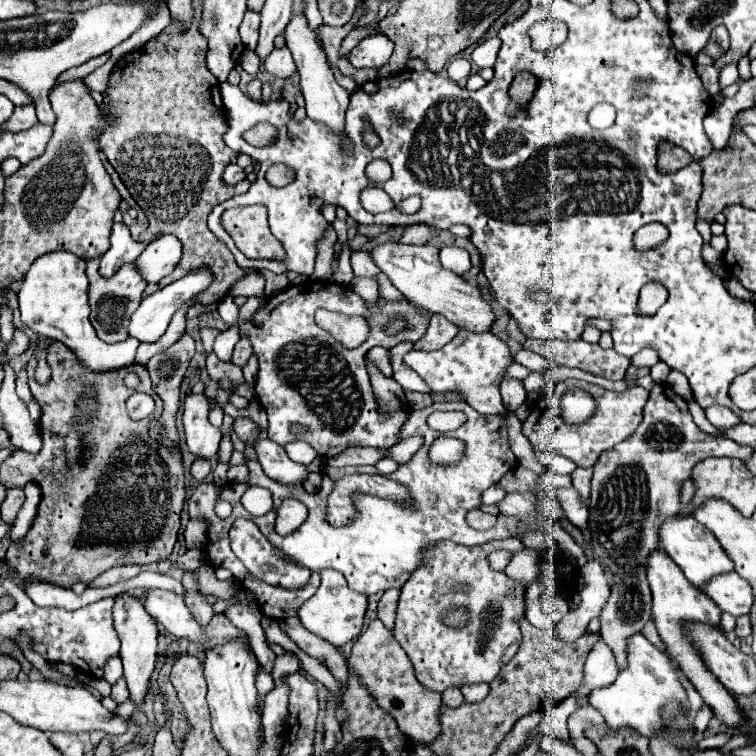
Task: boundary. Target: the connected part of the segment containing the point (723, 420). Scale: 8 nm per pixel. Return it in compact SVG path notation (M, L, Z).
M710 406L706 410L706 418L716 426L716 428L722 428L722 430L728 430L732 426L738 426L742 424L742 420L728 408L724 406Z

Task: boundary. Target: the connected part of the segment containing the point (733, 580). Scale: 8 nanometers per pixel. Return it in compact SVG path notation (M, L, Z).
M736 572L712 578L702 592L708 594L724 612L732 616L748 614L754 602L750 584L746 584L746 580L742 580Z

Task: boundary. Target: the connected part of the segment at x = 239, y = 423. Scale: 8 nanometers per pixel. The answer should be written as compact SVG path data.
M240 418L240 420L234 420L234 432L240 436L240 440L244 442L256 442L258 440L258 426L250 420L250 418Z

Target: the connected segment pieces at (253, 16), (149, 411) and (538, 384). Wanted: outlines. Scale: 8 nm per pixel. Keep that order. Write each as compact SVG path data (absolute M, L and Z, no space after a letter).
M246 10L244 20L240 25L240 36L245 48L254 50L258 42L258 28L260 28L260 14Z
M135 393L126 402L128 414L133 420L142 420L151 416L154 412L155 402L145 393Z
M530 372L530 374L522 380L522 384L524 384L524 388L526 388L528 392L536 392L536 390L544 388L546 382L548 382L548 380L546 380L540 372Z

